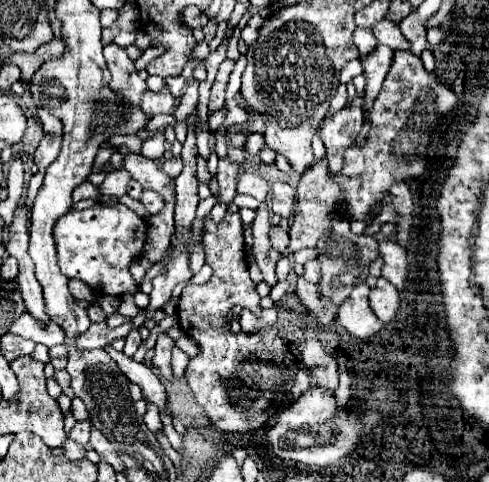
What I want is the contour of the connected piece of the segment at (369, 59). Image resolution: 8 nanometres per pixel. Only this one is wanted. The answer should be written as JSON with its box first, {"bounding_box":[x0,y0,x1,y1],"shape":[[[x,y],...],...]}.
{"bounding_box":[359,44,393,112],"shape":[[[377,44],[373,52],[367,56],[359,56],[363,66],[363,76],[367,80],[365,86],[365,104],[363,110],[367,112],[373,106],[373,100],[381,92],[381,84],[385,80],[385,72],[389,70],[389,60],[393,60],[393,50],[385,44]]]}

